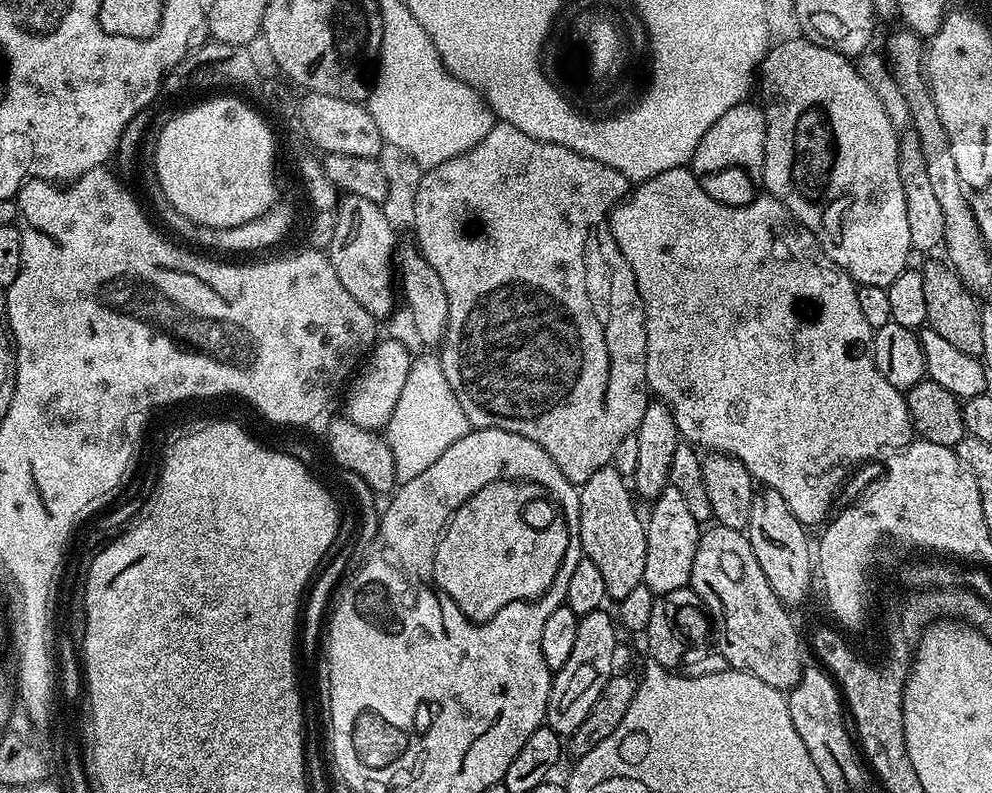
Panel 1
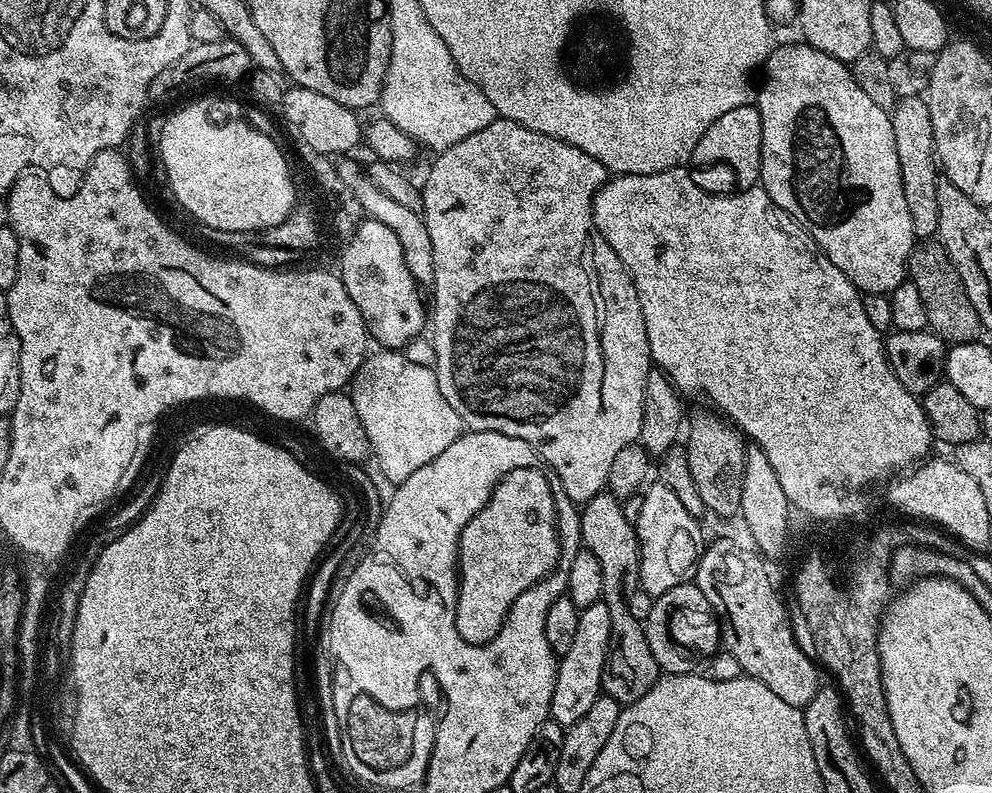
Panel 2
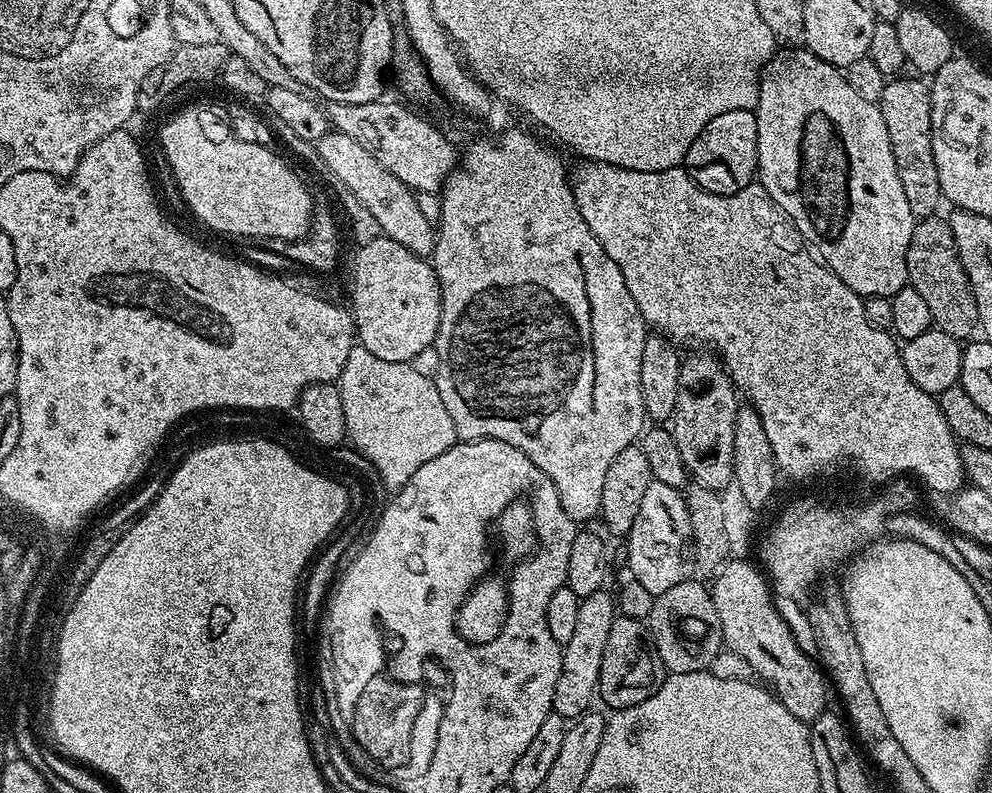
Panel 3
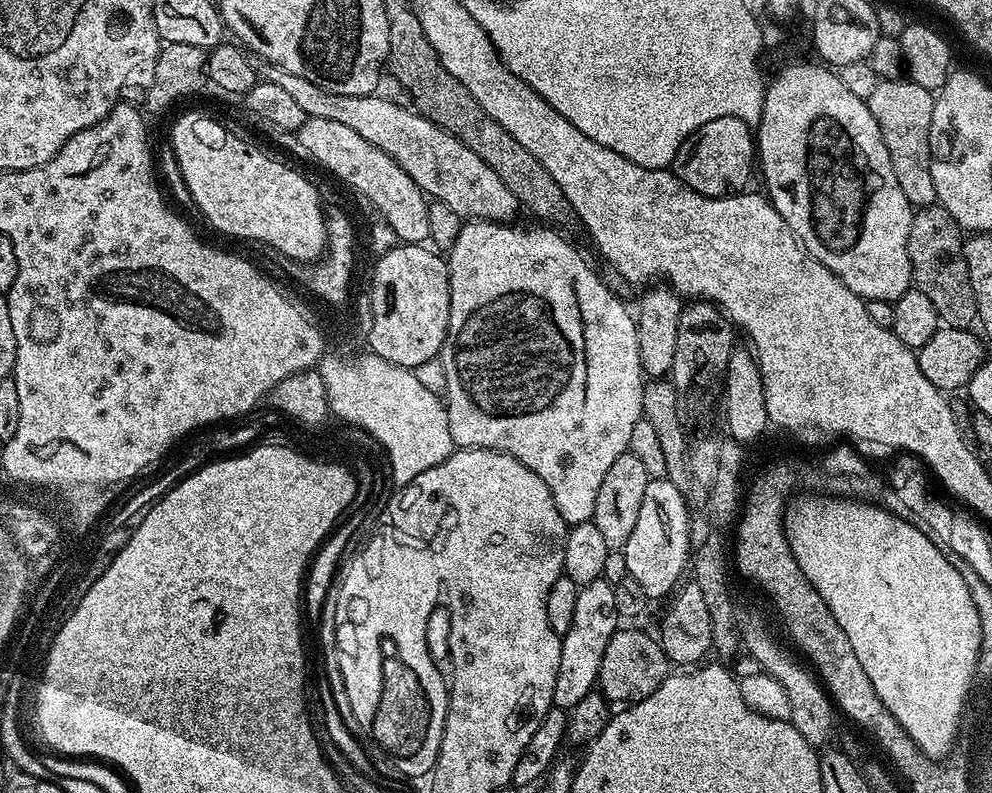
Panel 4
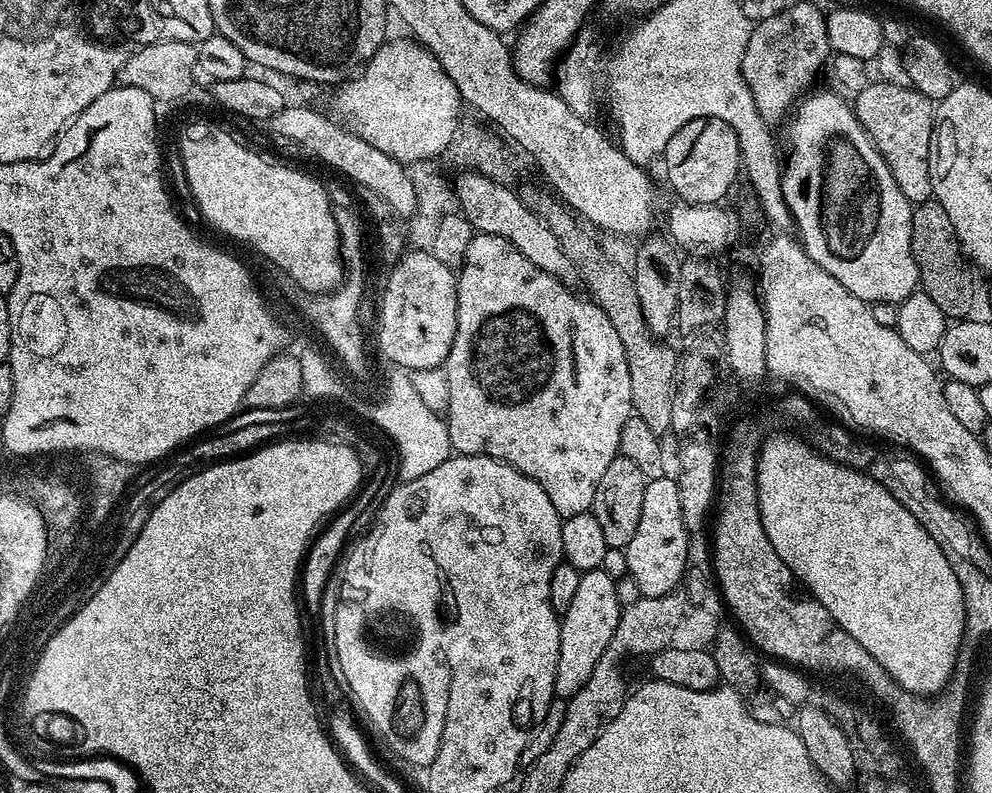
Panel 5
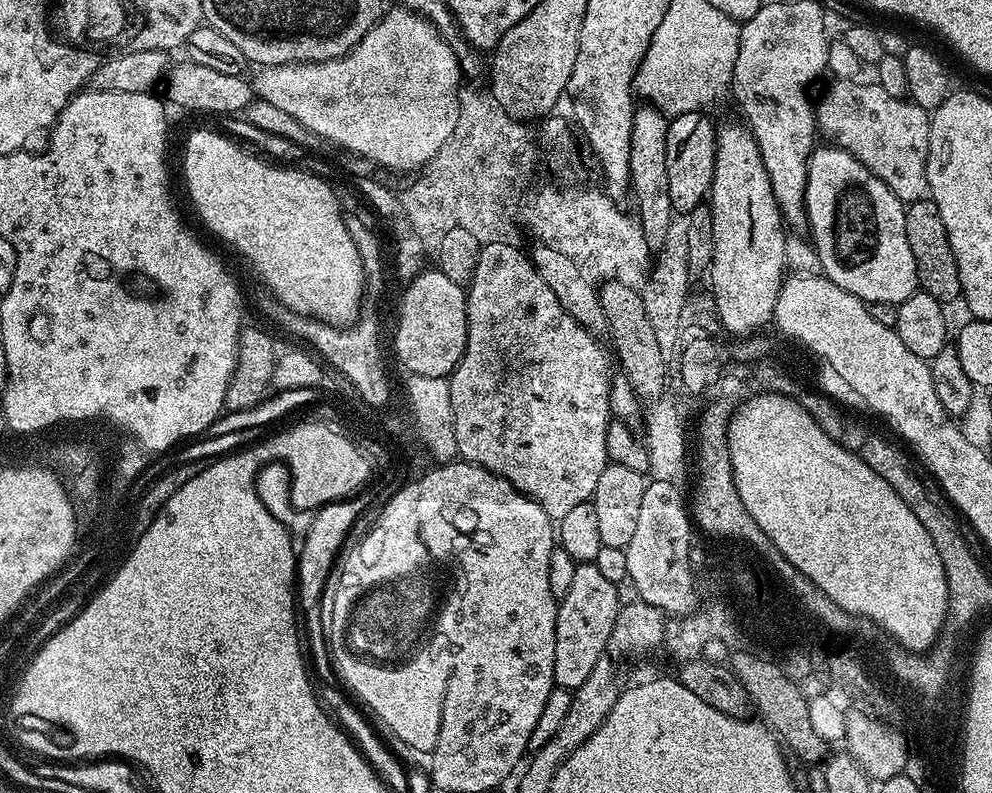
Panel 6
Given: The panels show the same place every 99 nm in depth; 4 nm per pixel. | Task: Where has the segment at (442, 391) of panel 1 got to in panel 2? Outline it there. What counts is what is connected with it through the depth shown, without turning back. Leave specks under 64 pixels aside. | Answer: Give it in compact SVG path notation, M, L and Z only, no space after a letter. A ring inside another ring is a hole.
M373 351L365 359L363 366L356 371L350 384L350 395L354 402L354 410L358 410L358 418L362 418L362 430L366 430L371 455L374 460L376 456L376 464L380 467L381 474L389 480L389 485L395 486L406 482L406 478L410 478L414 470L422 470L426 462L438 458L442 450L446 450L451 442L463 435L464 427L461 419L446 398L442 398L442 390L438 390L435 371L408 361L403 351Z

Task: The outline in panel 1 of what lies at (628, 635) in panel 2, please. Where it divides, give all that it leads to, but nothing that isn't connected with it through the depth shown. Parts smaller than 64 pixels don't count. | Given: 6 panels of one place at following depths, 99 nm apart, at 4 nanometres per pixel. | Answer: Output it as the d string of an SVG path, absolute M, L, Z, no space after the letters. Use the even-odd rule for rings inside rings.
M609 466L594 470L594 474L590 474L590 478L579 485L579 490L578 530L584 559L594 562L594 566L598 567L608 599L618 602L643 583L648 533L645 521L636 513L637 501L629 481L618 474L616 468Z

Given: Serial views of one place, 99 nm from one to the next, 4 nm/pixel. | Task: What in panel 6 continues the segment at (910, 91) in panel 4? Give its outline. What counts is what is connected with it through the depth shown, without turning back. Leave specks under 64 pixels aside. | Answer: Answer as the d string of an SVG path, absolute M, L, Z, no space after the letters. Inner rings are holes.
M856 80L831 81L832 85L824 92L824 97L815 105L816 126L821 137L835 147L846 150L862 166L866 166L901 202L923 200L929 195L926 178L926 162L928 161L928 139L930 138L929 109L915 104L910 98L894 98L894 94L886 94L882 86L875 82L860 84Z

